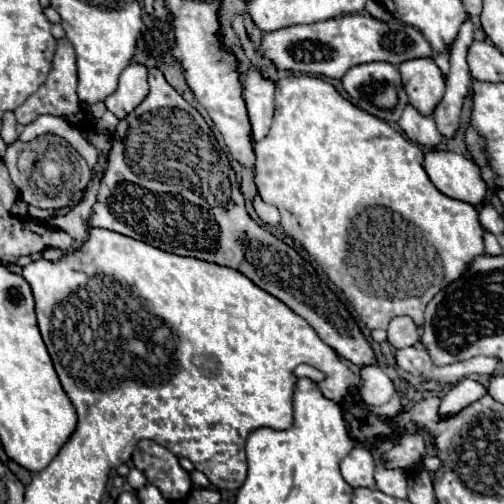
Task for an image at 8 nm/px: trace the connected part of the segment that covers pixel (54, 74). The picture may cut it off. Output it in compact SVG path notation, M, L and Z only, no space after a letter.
M61 38L57 40L57 52L55 52L55 58L53 58L53 68L45 80L45 84L35 92L31 94L17 110L15 110L15 116L17 116L17 122L19 124L29 124L33 122L37 116L41 114L51 114L51 116L59 116L59 118L65 118L69 124L73 124L75 128L79 128L81 132L93 132L95 130L95 124L91 122L89 114L83 110L83 106L79 104L77 100L77 68L75 68L75 52L73 52L73 46L67 38Z

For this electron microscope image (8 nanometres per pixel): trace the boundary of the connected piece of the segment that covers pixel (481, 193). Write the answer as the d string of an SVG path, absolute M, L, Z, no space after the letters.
M431 150L425 156L425 172L435 188L449 198L457 198L473 206L487 198L489 188L481 178L479 166L461 154Z

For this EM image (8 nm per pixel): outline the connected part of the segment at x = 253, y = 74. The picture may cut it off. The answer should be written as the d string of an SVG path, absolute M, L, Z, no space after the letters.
M249 68L245 76L245 102L249 120L253 126L253 140L261 140L271 126L273 120L273 92L275 82L265 78L259 68Z

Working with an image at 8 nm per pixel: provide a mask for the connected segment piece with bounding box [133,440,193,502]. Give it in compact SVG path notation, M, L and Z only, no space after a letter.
M141 440L137 444L133 464L145 474L149 484L159 488L163 498L169 502L183 500L193 488L193 480L189 472L181 468L177 456L153 440Z

